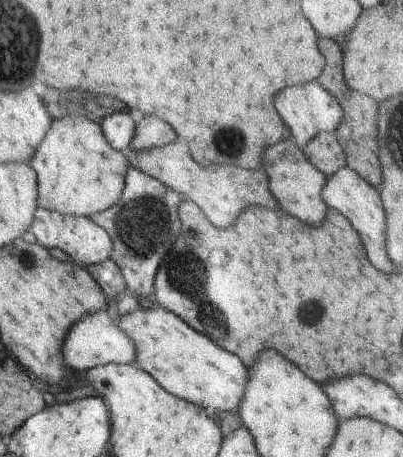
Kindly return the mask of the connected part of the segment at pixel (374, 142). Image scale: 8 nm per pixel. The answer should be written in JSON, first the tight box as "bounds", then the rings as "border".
{"bounds":[317,37,382,187],"border":[[[319,37],[317,39],[319,51],[325,57],[325,69],[319,75],[319,85],[325,88],[339,103],[344,113],[344,119],[339,122],[334,136],[344,151],[346,163],[357,175],[360,175],[366,182],[375,187],[379,187],[382,182],[382,169],[378,158],[378,133],[377,124],[375,123],[377,115],[377,101],[373,101],[371,97],[365,97],[365,94],[349,89],[344,80],[344,73],[341,71],[341,63],[343,63],[343,54],[339,45],[333,39],[327,37]]]}

